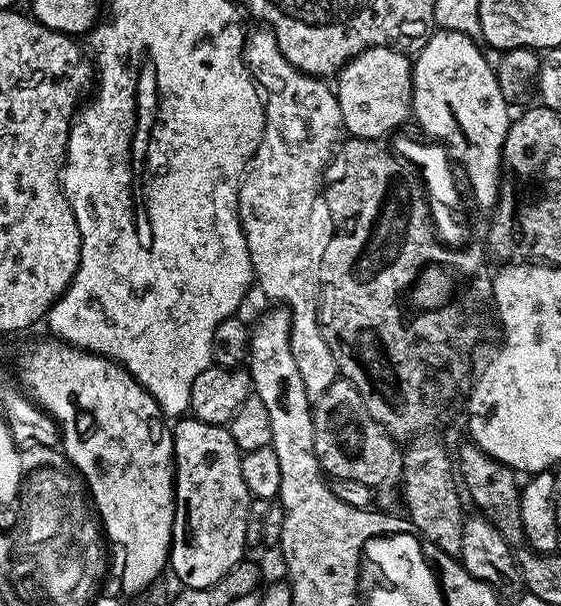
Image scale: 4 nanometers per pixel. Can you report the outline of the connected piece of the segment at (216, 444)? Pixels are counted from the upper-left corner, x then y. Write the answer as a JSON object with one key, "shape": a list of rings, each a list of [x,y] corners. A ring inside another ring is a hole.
{"shape":[[[191,416],[175,423],[172,453],[176,476],[176,515],[172,525],[170,570],[180,577],[180,586],[210,588],[245,561],[246,524],[253,497],[242,480],[241,450],[224,426],[206,424]]]}

